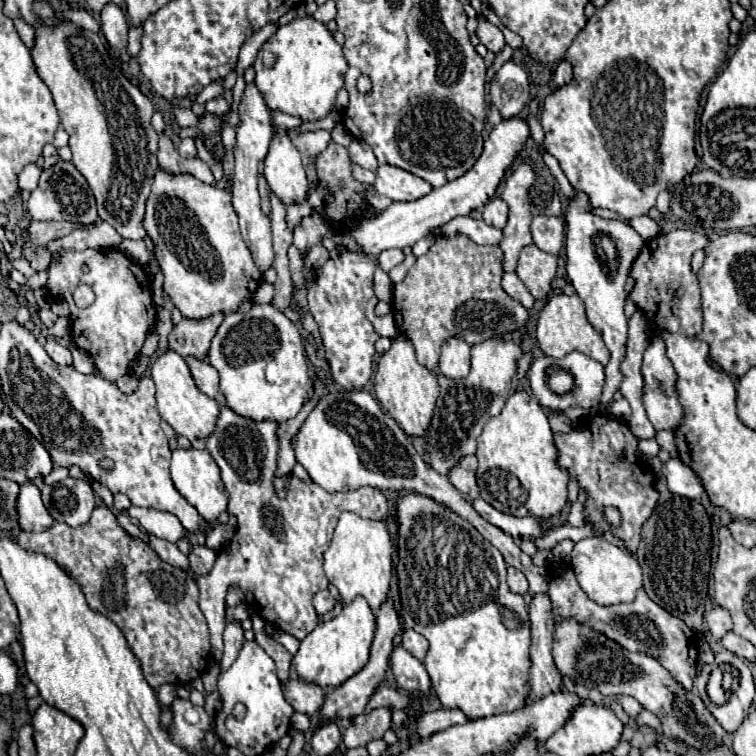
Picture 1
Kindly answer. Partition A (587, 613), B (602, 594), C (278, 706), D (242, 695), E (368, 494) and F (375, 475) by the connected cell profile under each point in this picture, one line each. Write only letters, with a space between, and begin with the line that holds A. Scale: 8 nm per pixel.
A
B
C D
E
F

